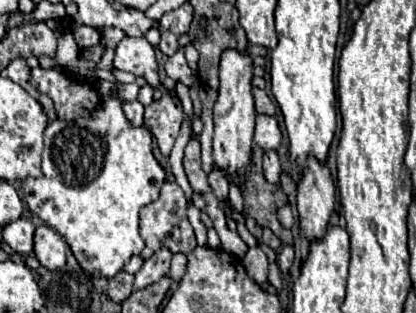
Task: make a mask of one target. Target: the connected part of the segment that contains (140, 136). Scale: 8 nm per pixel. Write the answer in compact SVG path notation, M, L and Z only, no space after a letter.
M107 100L107 102L101 104L101 108L93 116L75 118L75 120L55 120L55 122L51 122L47 126L47 130L45 130L45 148L43 148L43 178L27 178L27 180L23 180L23 192L25 192L25 200L27 200L29 210L33 214L37 214L47 226L57 230L65 238L65 242L69 244L73 256L77 258L77 262L81 264L81 268L87 274L91 274L93 278L113 278L117 272L121 272L121 268L129 262L129 258L133 254L141 254L145 242L139 236L139 210L159 196L159 190L161 190L163 182L165 182L165 170L153 156L153 136L151 136L151 132L145 126L133 126L125 118L119 100Z

